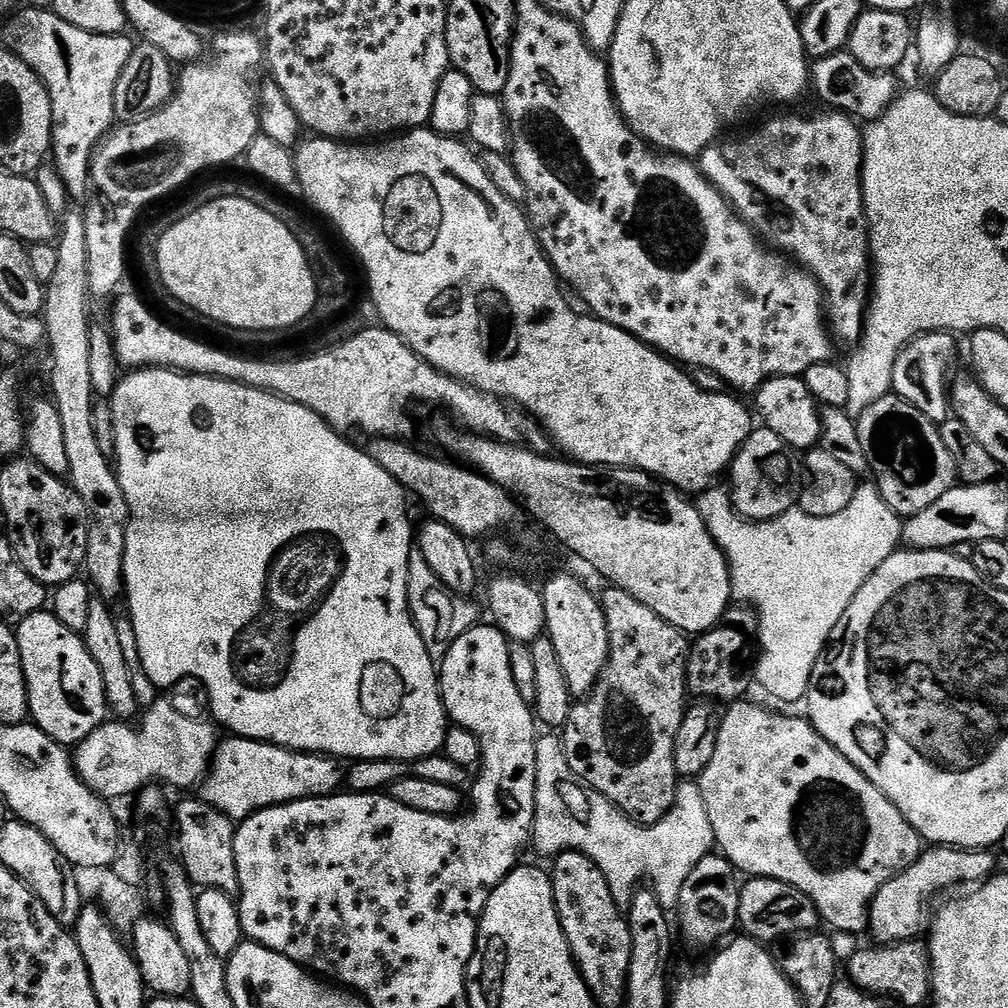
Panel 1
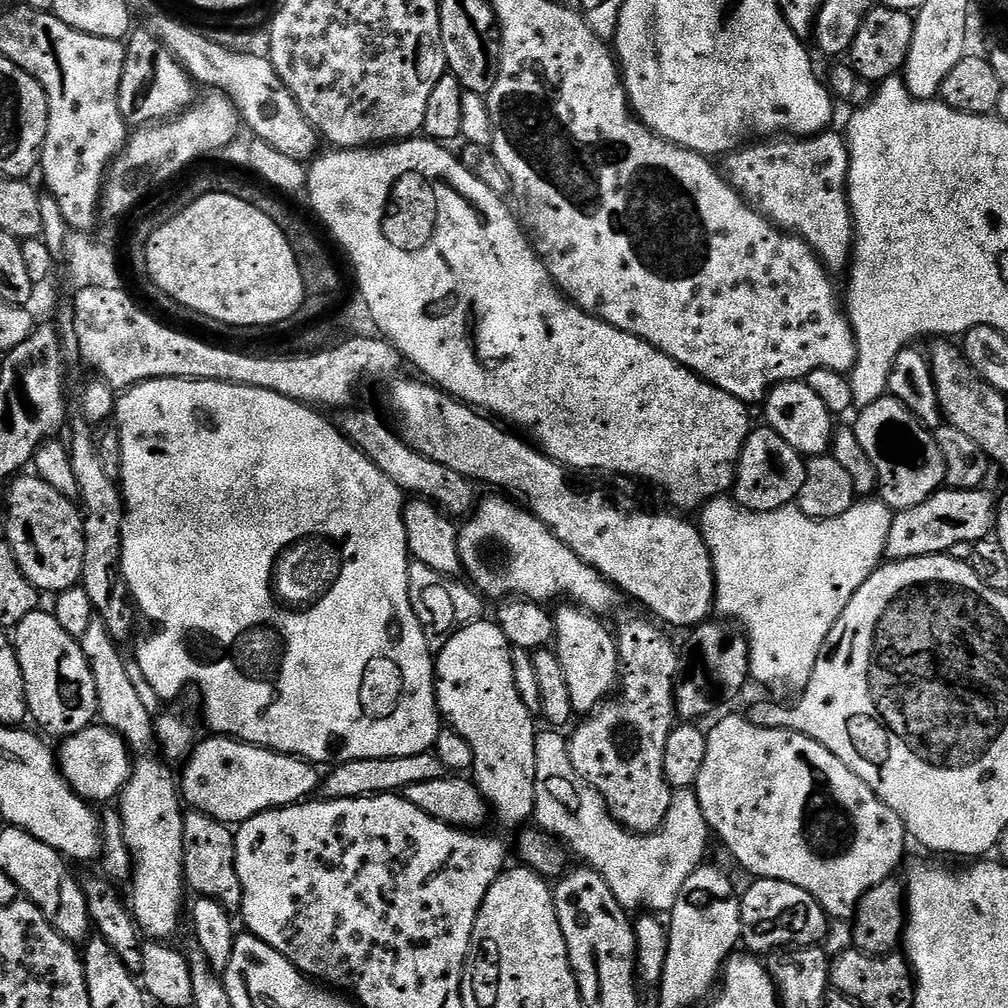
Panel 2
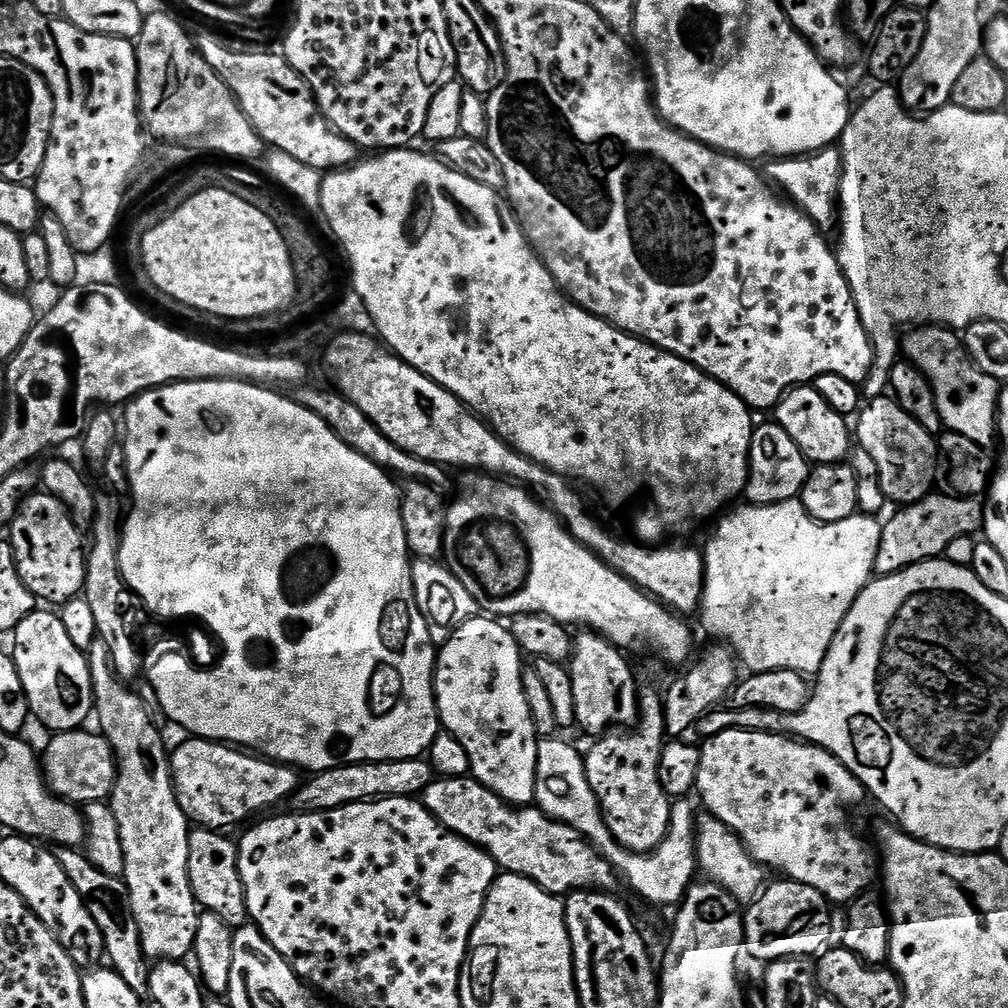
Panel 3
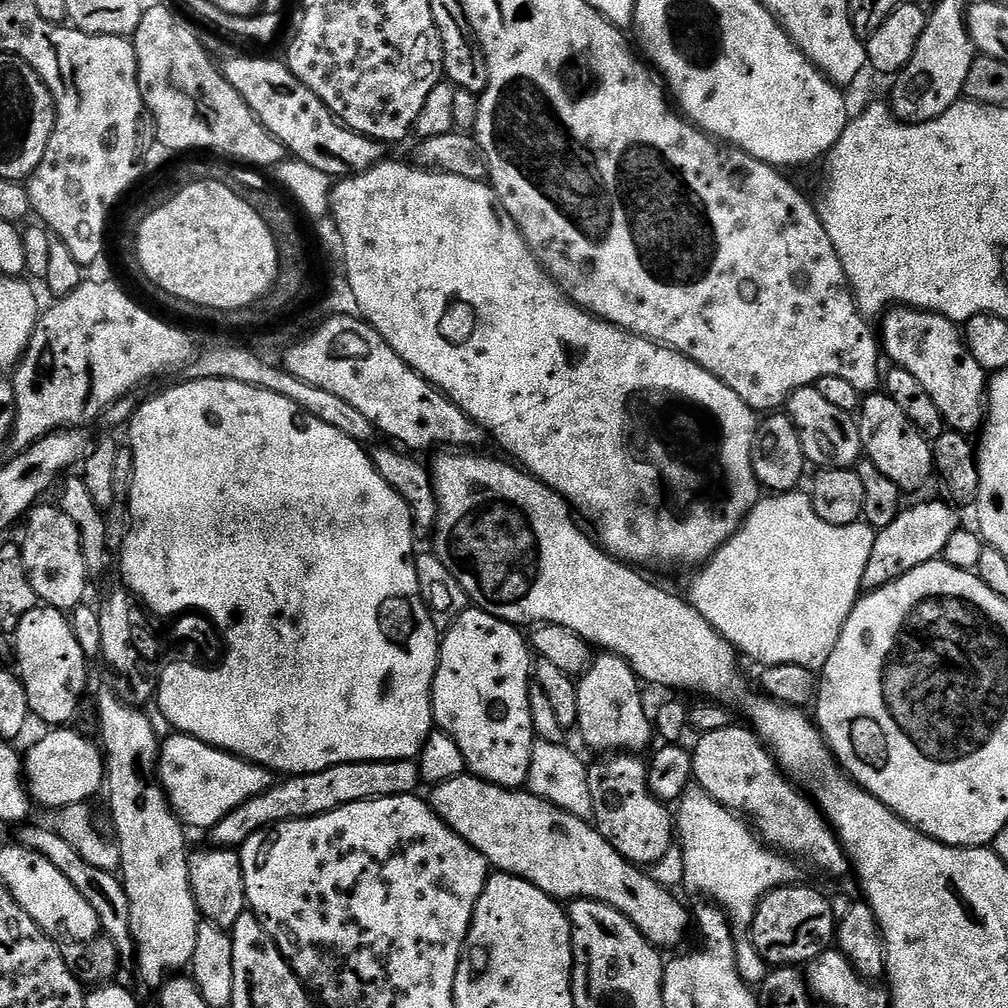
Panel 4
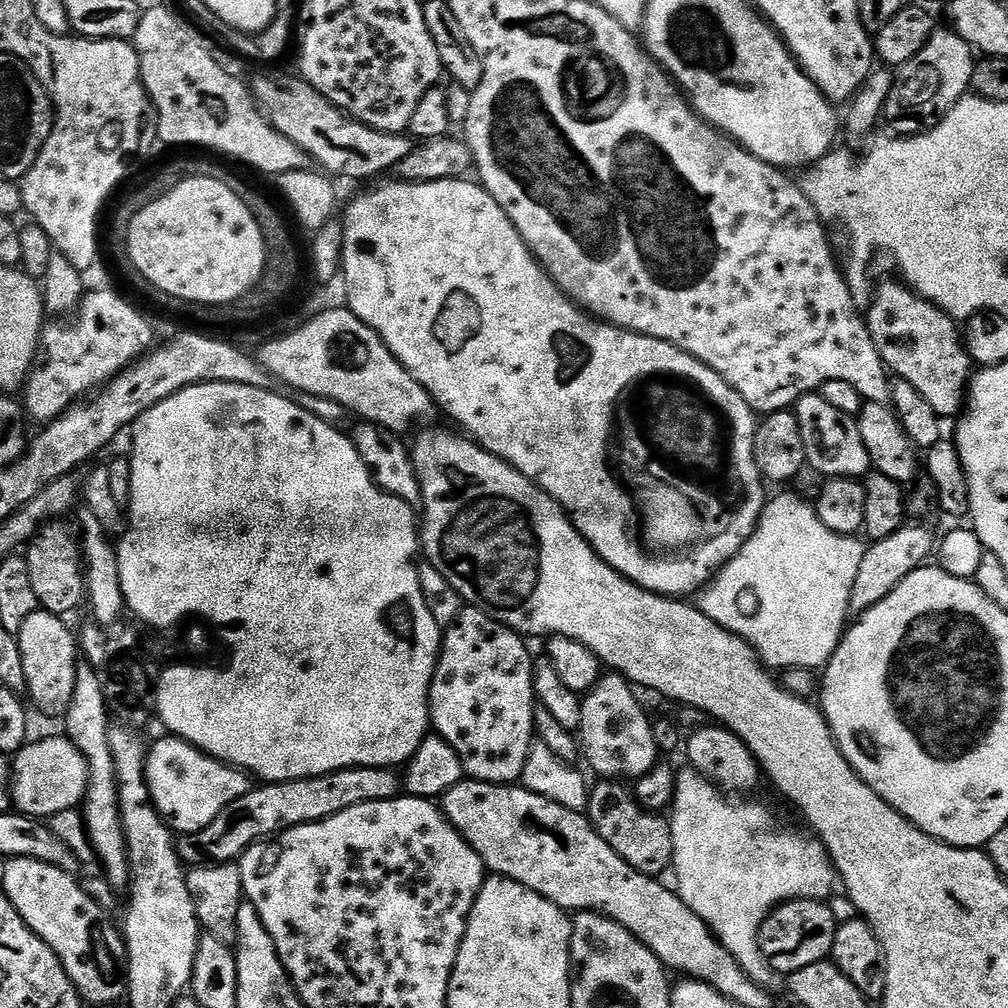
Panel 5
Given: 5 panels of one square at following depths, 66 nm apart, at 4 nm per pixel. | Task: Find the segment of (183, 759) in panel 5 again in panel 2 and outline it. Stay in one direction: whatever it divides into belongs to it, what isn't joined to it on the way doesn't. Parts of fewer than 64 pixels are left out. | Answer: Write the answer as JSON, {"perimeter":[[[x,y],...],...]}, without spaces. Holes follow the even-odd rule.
{"perimeter":[[[230,736],[209,737],[193,747],[188,759],[183,761],[184,773],[178,776],[183,803],[191,811],[208,814],[229,826],[239,826],[263,812],[307,801],[313,795],[311,792],[321,787],[321,769],[307,760],[271,752],[269,748],[259,748]]]}

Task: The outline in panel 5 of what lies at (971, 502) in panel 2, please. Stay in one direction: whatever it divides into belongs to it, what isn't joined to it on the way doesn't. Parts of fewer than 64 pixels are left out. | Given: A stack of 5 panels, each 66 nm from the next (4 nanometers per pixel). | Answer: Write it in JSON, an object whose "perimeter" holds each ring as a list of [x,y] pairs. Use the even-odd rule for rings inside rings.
{"perimeter":[[[908,522],[904,527],[894,530],[881,540],[871,541],[866,547],[862,556],[862,562],[859,563],[858,575],[854,579],[854,586],[850,592],[848,610],[853,617],[863,616],[866,610],[878,606],[882,598],[886,598],[916,568],[923,568],[929,563],[928,555],[933,555],[934,540],[932,544],[932,532],[928,528],[923,528],[923,523]]]}

